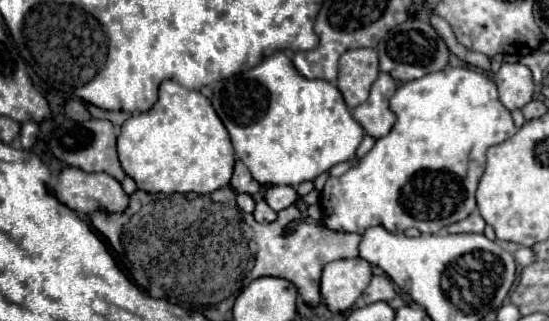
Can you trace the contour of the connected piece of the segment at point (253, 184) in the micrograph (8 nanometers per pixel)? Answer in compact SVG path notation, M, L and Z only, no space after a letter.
M237 159L235 161L235 171L233 171L233 177L231 177L231 187L235 189L236 193L255 195L261 185L251 177L251 173L247 171L247 167Z

